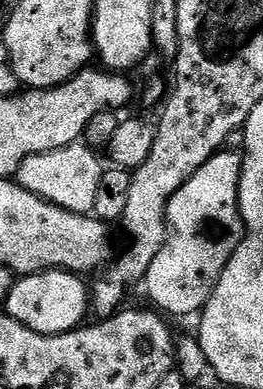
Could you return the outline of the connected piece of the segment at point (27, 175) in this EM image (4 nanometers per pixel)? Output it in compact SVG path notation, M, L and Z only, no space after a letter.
M76 143L57 151L38 153L32 157L26 157L21 163L17 181L18 184L23 185L33 195L37 195L57 207L68 209L74 213L90 214L94 210L95 200L97 199L97 183L101 183L101 175L104 170L104 166L99 165L99 161L95 157L98 157L96 150L88 149L86 144L83 143Z

